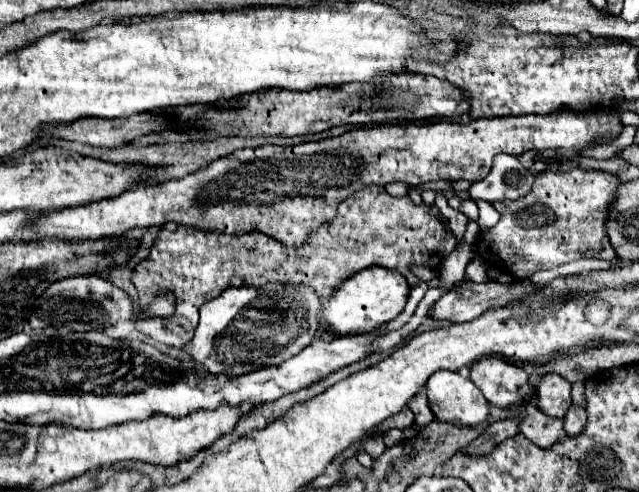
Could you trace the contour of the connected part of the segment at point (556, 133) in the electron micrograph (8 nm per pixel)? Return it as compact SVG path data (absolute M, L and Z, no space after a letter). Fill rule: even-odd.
M559 110L547 116L495 116L495 118L479 118L469 124L451 124L451 122L435 122L435 124L381 124L373 128L357 128L345 132L335 138L325 138L317 142L305 142L297 146L257 146L235 150L229 156L223 156L211 162L207 168L193 172L181 180L165 180L145 188L127 190L119 196L105 198L99 202L91 202L85 206L65 208L57 212L47 212L33 218L23 226L23 240L33 238L61 238L61 240L99 240L103 236L123 234L131 228L147 228L159 226L165 222L177 222L181 226L193 226L197 230L217 230L225 234L245 234L259 230L283 242L285 246L301 246L309 232L329 222L341 198L349 194L377 184L385 186L389 182L405 182L413 186L421 186L433 180L483 180L489 170L493 156L511 154L519 156L527 150L575 150L583 152L589 146L595 146L593 140L611 136L617 138L623 132L623 124L619 122L617 112L587 112L575 114L569 110Z

